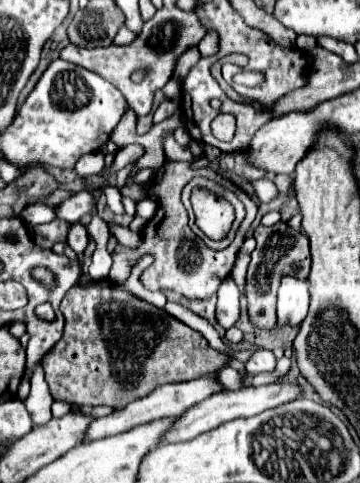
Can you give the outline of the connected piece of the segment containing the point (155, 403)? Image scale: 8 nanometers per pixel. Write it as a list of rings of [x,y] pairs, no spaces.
[[[198,378],[192,382],[180,382],[180,384],[164,384],[158,386],[156,390],[152,390],[146,398],[136,400],[132,404],[128,404],[122,410],[114,410],[110,416],[104,418],[96,418],[90,422],[86,434],[82,436],[82,442],[86,440],[94,440],[94,438],[106,438],[106,434],[122,434],[122,430],[130,430],[130,426],[140,426],[140,422],[154,422],[154,418],[170,418],[170,416],[178,416],[182,414],[182,410],[190,408],[192,404],[208,398],[210,394],[218,392],[222,388],[220,382],[212,380],[212,378]]]

